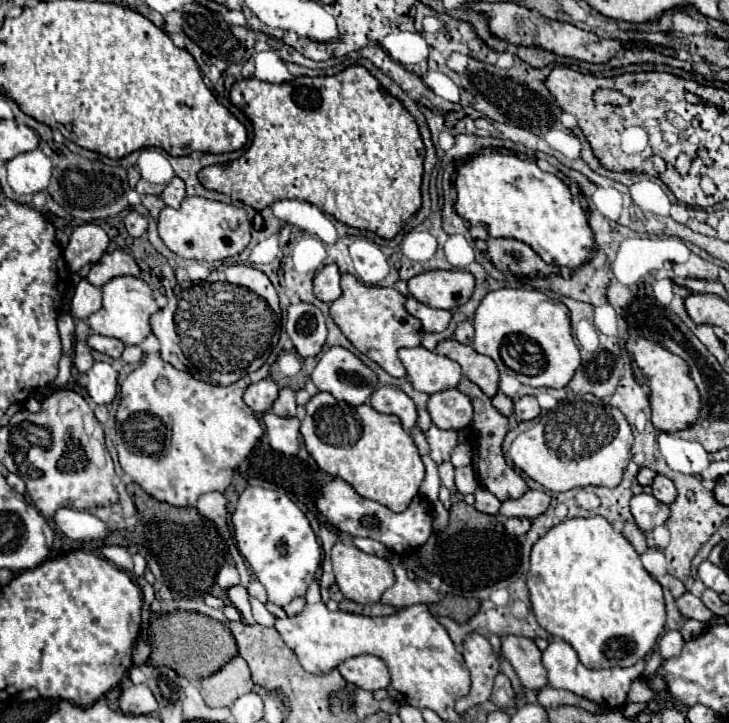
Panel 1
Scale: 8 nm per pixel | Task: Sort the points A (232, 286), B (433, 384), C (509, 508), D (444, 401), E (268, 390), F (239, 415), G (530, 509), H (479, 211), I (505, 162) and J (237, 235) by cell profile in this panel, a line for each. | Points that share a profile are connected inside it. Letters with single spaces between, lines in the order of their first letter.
A
B
C G
D
E
F
H I
J

